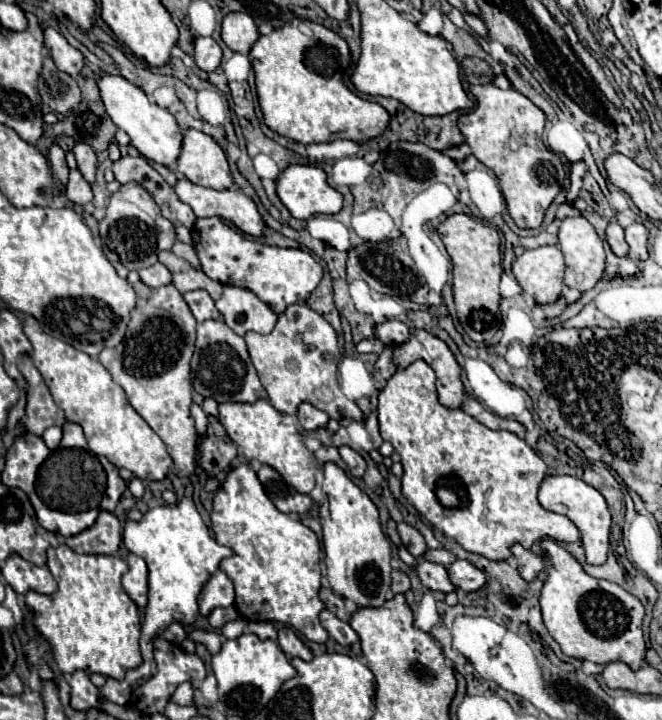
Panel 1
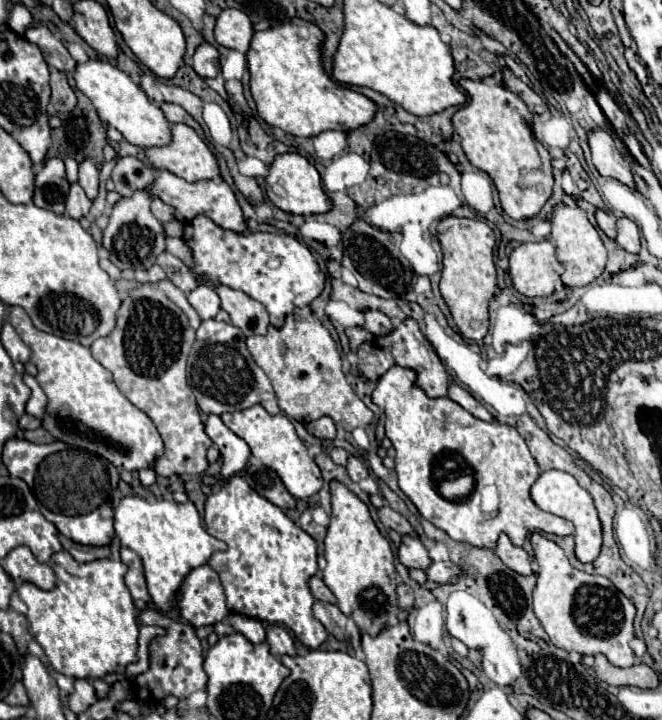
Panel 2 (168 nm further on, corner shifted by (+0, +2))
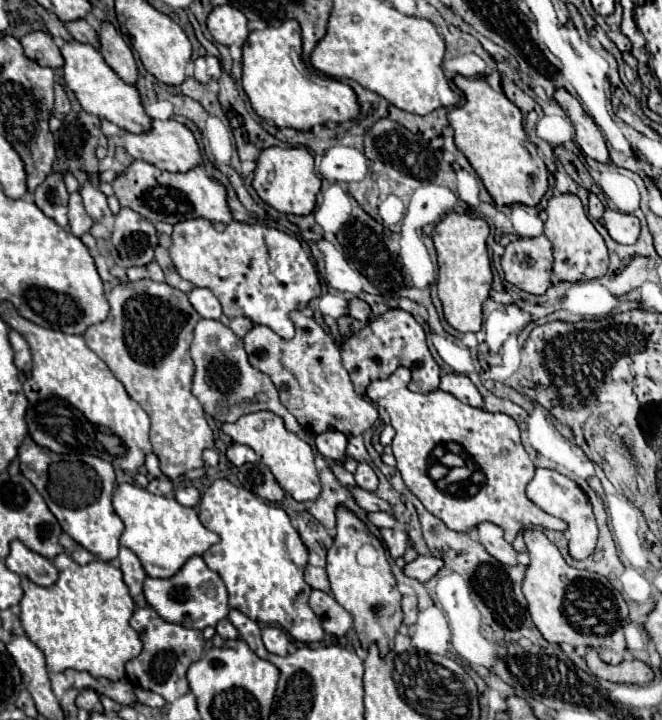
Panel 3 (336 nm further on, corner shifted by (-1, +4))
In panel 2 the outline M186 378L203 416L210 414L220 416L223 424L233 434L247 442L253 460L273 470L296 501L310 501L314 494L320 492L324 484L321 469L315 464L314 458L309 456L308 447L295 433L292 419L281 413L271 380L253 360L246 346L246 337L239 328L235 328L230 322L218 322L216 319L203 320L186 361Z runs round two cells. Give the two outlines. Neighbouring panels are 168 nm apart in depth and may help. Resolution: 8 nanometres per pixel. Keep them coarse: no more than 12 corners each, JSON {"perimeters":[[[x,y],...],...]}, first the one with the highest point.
{"perimeters":[[[201,322],[186,378],[203,416],[261,404],[271,380],[230,322]],[[261,404],[220,418],[296,501],[324,484],[287,415]]]}

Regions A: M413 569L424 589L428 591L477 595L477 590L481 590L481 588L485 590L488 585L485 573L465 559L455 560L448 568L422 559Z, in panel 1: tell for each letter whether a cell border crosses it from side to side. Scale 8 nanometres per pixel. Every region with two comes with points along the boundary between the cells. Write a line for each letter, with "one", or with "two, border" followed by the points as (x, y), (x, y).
A: two, border (447, 568), (447, 576), (459, 591)

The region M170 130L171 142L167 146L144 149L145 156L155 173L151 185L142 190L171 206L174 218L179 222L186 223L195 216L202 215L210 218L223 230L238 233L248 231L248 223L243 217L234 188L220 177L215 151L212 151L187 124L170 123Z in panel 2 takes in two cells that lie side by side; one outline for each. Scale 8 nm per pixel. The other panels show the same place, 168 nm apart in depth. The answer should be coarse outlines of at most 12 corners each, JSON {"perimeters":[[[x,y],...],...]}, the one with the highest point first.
{"perimeters":[[[182,123],[144,149],[153,170],[186,182],[220,177],[215,151]],[[156,169],[149,196],[179,222],[202,215],[248,231],[234,188],[221,177],[186,182]]]}

